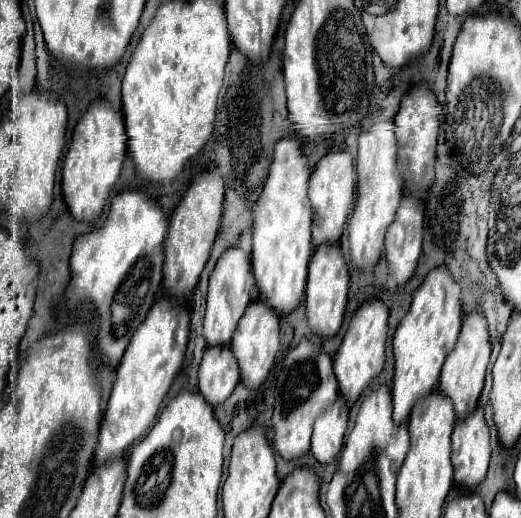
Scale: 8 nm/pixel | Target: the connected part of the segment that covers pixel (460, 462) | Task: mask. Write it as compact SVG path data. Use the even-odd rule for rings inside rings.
M478 404L476 410L466 416L464 420L456 422L452 432L452 466L454 466L454 480L460 486L474 488L484 480L490 462L490 430L484 420L484 408Z

